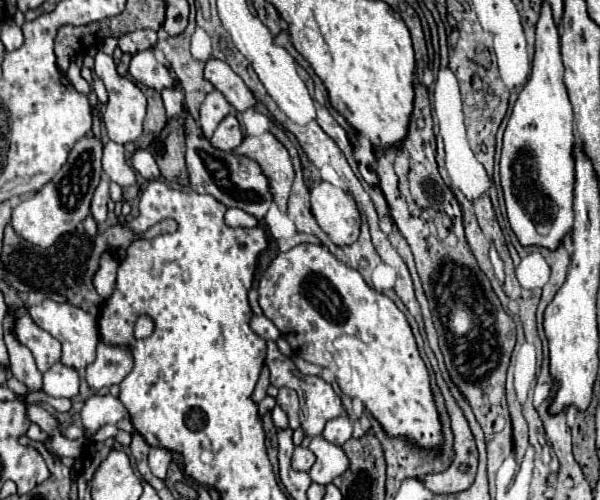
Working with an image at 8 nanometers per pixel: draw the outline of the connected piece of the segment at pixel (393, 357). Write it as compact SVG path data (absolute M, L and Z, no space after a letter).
M299 244L287 252L279 252L265 270L259 280L259 306L277 324L277 330L293 352L311 364L327 364L343 394L359 398L389 436L409 436L409 440L417 440L423 448L441 444L441 422L429 388L429 372L419 356L407 318L393 300L369 288L357 270L341 264L319 244Z

